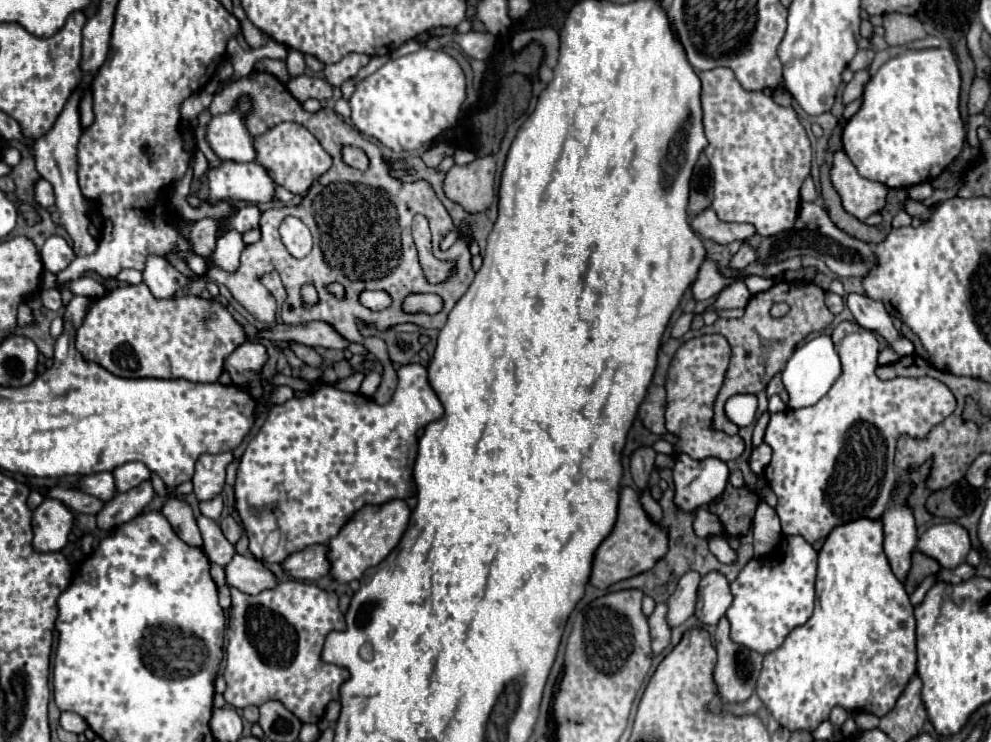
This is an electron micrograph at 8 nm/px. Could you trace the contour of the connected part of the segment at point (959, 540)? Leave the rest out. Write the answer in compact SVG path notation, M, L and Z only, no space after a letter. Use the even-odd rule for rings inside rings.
M949 521L929 527L917 541L917 549L941 563L945 569L955 569L957 565L965 563L965 557L971 549L969 533Z

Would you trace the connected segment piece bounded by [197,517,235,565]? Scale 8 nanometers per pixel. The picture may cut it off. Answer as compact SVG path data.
M199 517L197 525L203 535L203 553L207 555L207 559L217 565L227 565L227 561L231 561L231 557L235 555L235 547L223 537L219 525L207 517Z

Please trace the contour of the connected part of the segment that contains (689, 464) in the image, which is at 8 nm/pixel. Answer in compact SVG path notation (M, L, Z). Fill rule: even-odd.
M683 455L675 461L673 481L675 503L683 511L695 511L723 493L729 481L729 467L725 461L715 457L695 461Z

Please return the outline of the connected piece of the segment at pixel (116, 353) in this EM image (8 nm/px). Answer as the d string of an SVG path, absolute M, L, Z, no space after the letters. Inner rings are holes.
M145 283L125 285L107 291L101 297L91 297L87 315L77 329L75 349L85 361L99 363L117 377L159 377L159 379L187 379L199 383L217 383L223 373L225 359L247 339L243 325L219 301L209 301L195 295L175 295L169 299L155 299Z

